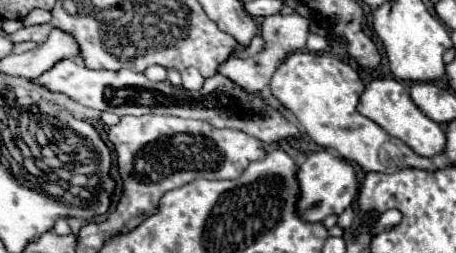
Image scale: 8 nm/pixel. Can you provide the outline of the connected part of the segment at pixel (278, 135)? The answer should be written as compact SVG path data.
M61 60L61 64L55 64L49 72L45 72L41 78L35 80L37 84L47 86L53 92L63 92L69 98L97 108L97 110L107 110L115 112L117 116L133 114L133 116L143 116L143 114L165 114L165 116L179 116L179 118L193 118L193 120L203 120L209 122L215 128L231 128L231 130L241 130L261 142L275 144L283 140L301 140L299 126L295 122L295 116L291 110L281 108L281 104L269 96L265 102L261 94L249 94L223 74L215 74L205 80L203 88L197 92L185 90L181 86L173 86L169 82L151 82L145 74L133 72L133 70L91 70L85 68L83 64L77 64L73 60Z

